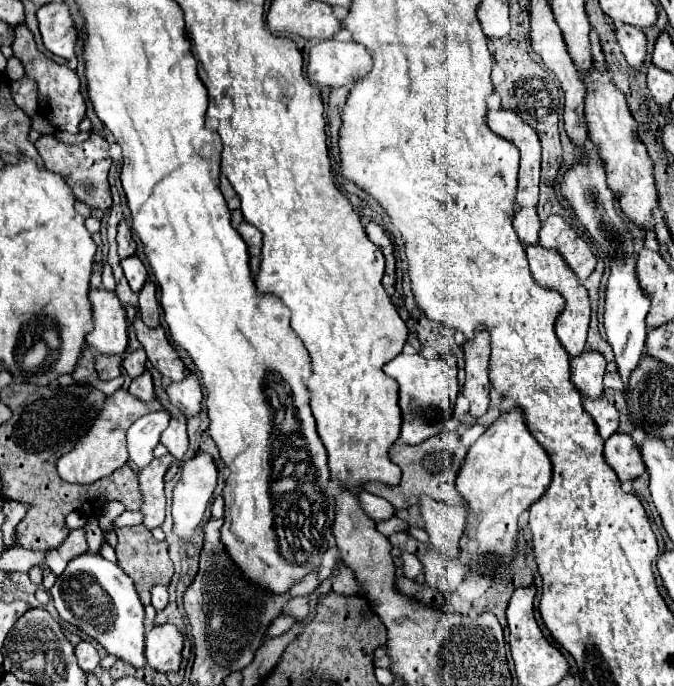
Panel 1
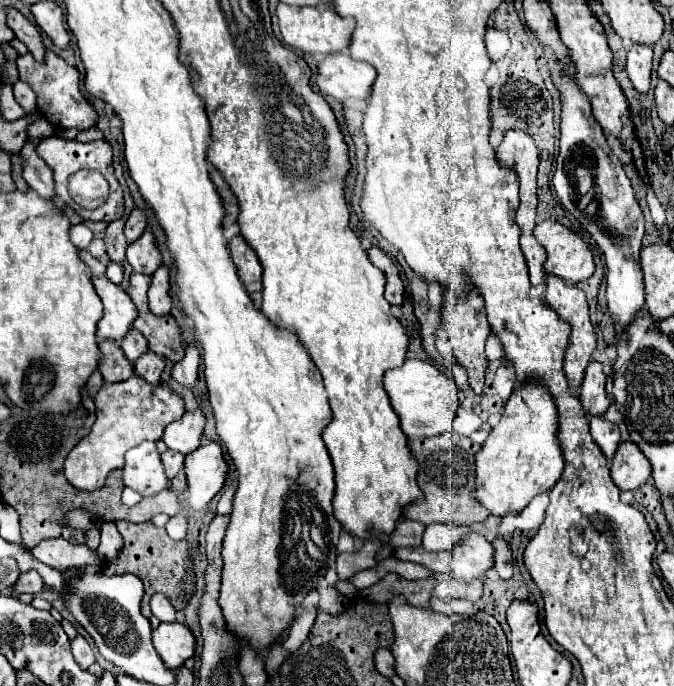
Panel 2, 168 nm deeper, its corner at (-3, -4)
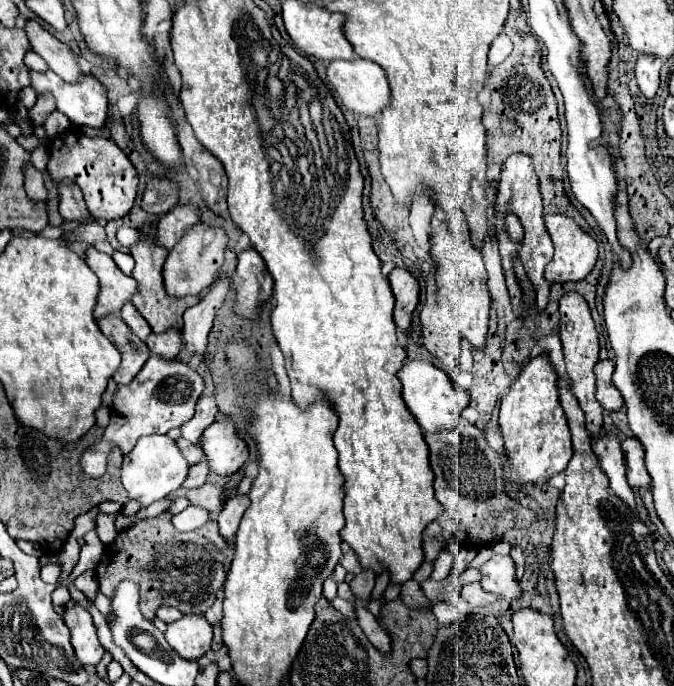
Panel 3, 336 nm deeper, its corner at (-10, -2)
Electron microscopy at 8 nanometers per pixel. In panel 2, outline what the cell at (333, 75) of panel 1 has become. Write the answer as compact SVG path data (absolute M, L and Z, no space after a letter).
M332 53L318 65L318 87L322 93L346 101L370 97L372 85L376 79L376 69L368 63L354 61L346 53Z

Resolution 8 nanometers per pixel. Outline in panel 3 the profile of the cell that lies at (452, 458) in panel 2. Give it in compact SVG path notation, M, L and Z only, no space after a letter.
M463 425L463 439L457 429L451 429L427 433L425 441L431 453L431 469L435 473L435 497L443 505L443 515L437 517L441 527L457 527L457 537L467 535L467 545L481 547L501 539L507 529L521 529L533 523L535 513L531 509L523 509L517 501L507 497L505 481L501 477L501 455L489 447L483 433L475 425Z

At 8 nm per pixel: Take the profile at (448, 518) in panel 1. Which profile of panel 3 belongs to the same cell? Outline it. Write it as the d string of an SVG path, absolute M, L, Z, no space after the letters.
M493 555L479 567L481 573L481 587L485 591L503 595L507 599L521 597L521 589L515 579L515 563L511 555Z

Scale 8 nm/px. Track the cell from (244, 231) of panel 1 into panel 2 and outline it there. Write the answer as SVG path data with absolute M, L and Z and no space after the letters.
M236 235L234 239L230 239L228 251L232 253L232 263L236 265L238 277L246 285L246 291L262 291L262 265L254 249L240 235Z

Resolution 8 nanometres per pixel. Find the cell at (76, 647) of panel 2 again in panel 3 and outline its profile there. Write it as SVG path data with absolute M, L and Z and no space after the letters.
M83 607L65 609L65 625L71 631L71 645L83 665L97 665L105 653L97 639L97 629L91 615Z

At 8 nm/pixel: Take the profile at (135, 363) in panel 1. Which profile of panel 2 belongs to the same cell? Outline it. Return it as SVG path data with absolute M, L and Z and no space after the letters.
M130 329L128 337L124 337L124 341L120 341L120 347L122 347L124 355L134 363L148 349L148 341L142 337L142 333L138 329Z

